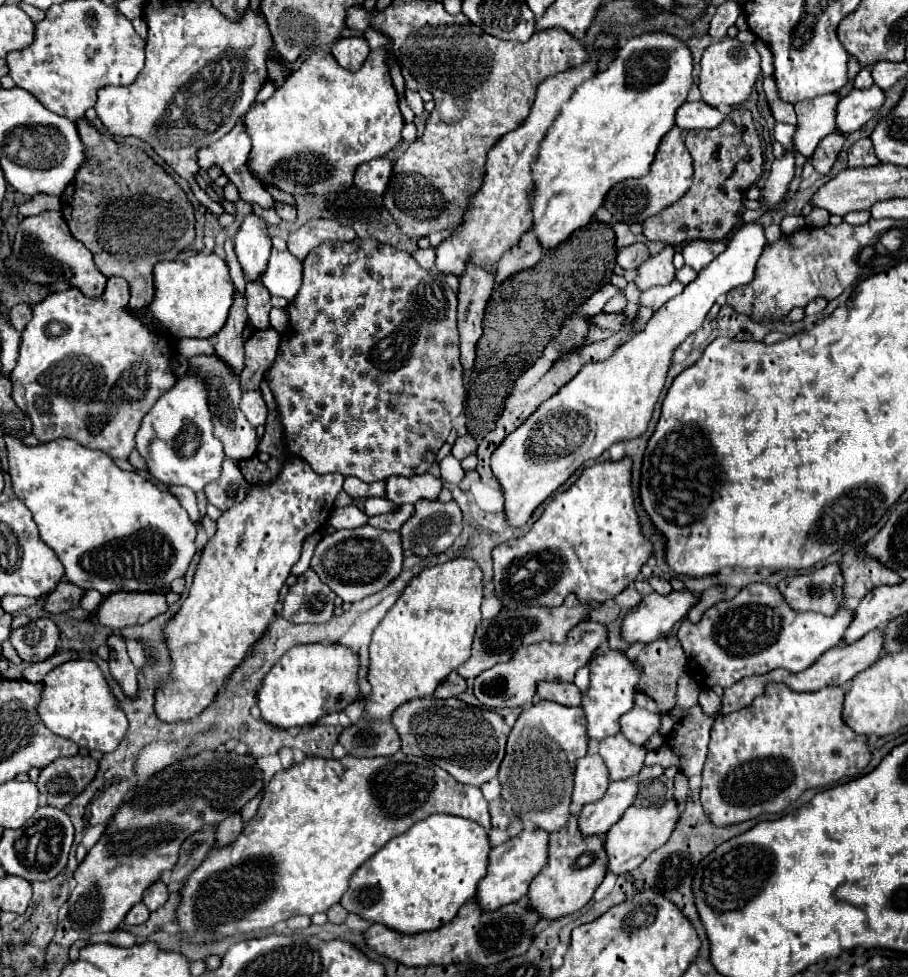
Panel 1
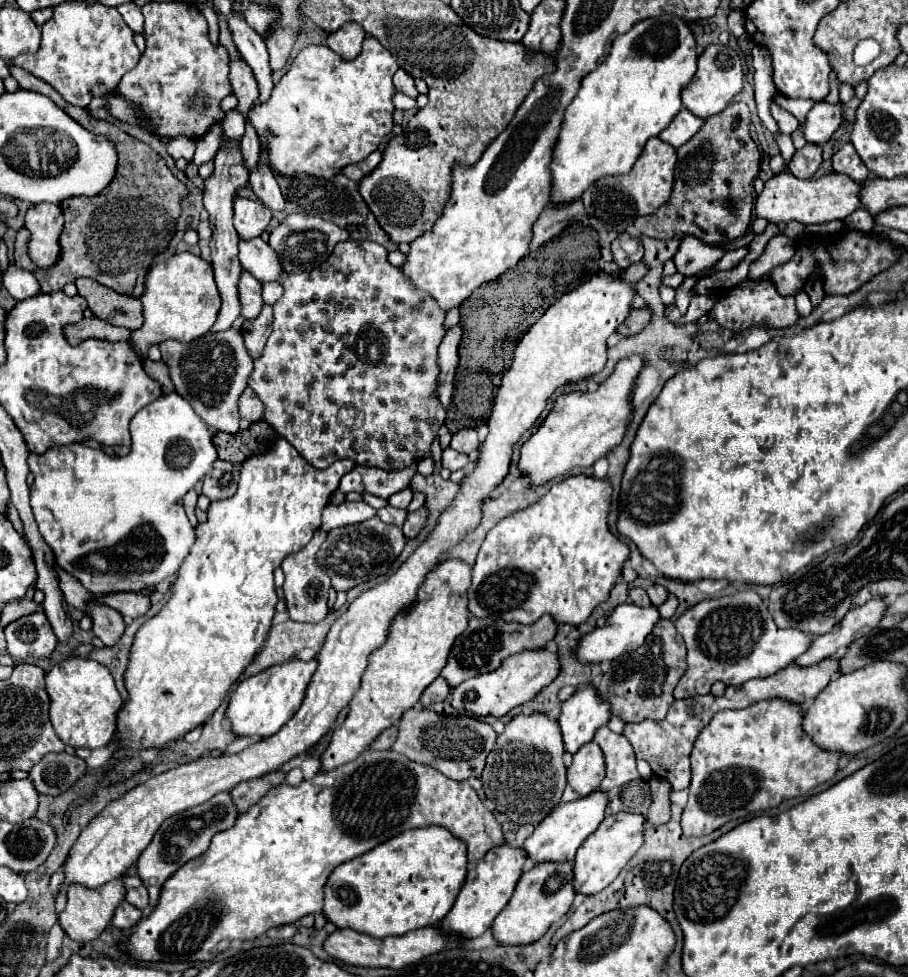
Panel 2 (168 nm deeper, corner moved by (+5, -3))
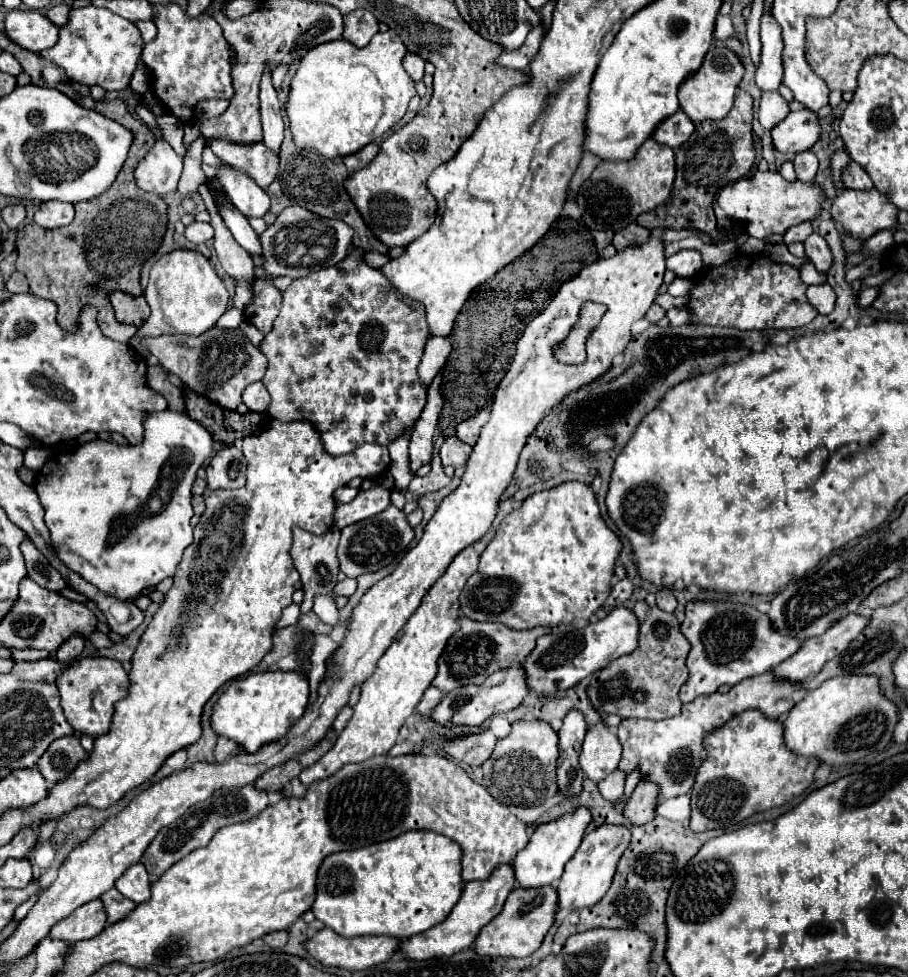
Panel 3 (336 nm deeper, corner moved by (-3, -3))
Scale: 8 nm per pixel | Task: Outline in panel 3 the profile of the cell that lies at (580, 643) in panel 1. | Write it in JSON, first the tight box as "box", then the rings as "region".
{"box":[433,665,531,725],"region":[[[523,665],[499,669],[493,675],[489,675],[487,681],[481,685],[463,685],[463,687],[457,687],[455,691],[447,693],[443,697],[443,703],[439,703],[439,709],[435,707],[433,719],[441,721],[445,725],[451,725],[451,723],[455,723],[455,725],[481,725],[485,719],[489,719],[495,713],[513,711],[515,707],[519,707],[523,703],[523,699],[529,693],[531,693],[531,687],[527,685],[527,673],[525,673]]]}

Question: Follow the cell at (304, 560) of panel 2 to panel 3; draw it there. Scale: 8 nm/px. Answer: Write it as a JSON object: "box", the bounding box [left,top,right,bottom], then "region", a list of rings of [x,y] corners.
{"box":[291,527,339,613],"region":[[[333,527],[325,535],[311,535],[307,531],[293,531],[293,545],[291,545],[291,559],[293,567],[301,575],[301,585],[303,585],[303,603],[301,603],[301,613],[309,613],[313,609],[313,601],[319,595],[329,595],[335,585],[337,585],[337,575],[339,575],[339,563],[337,563],[337,549],[339,543],[339,529]]]}

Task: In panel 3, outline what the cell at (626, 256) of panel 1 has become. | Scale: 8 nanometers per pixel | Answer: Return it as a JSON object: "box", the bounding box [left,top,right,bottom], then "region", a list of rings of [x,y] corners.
{"box":[613,223,651,251],"region":[[[631,223],[631,225],[625,227],[623,231],[615,233],[615,237],[613,237],[613,247],[615,247],[617,251],[623,251],[623,249],[627,249],[627,247],[631,247],[631,245],[641,245],[641,243],[645,243],[645,241],[649,239],[649,235],[651,235],[651,231],[645,231],[645,227],[641,227],[639,223]]]}

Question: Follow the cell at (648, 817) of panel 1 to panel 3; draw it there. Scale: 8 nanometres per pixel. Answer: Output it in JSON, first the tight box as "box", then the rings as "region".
{"box":[557,825,631,909],"region":[[[599,825],[597,829],[589,831],[583,837],[583,843],[579,845],[579,851],[575,853],[571,863],[567,863],[561,875],[561,881],[557,885],[559,907],[561,909],[581,909],[581,907],[595,905],[599,899],[603,899],[603,895],[611,887],[619,859],[623,857],[629,845],[631,845],[631,833],[623,825]]]}

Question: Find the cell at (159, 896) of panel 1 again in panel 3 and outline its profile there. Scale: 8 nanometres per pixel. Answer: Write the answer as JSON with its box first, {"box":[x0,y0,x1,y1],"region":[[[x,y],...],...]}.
{"box":[115,863,151,903],"region":[[[135,863],[131,865],[115,883],[115,887],[119,889],[121,895],[125,895],[127,899],[139,903],[145,903],[151,897],[151,885],[149,885],[149,875],[143,863]]]}

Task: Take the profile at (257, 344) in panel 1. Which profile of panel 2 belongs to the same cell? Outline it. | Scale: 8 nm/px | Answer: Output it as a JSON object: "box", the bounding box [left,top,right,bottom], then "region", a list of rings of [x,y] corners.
{"box":[241,303,273,359],"region":[[[265,303],[259,317],[253,321],[245,321],[241,327],[245,347],[253,359],[259,357],[259,353],[263,351],[263,347],[267,343],[267,337],[271,335],[271,321],[273,321],[273,309],[271,309],[271,305]]]}

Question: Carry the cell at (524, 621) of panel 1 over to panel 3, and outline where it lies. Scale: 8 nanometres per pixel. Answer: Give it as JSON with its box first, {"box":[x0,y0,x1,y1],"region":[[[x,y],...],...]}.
{"box":[433,617,549,693],"region":[[[461,617],[461,629],[449,639],[443,655],[439,657],[439,671],[433,681],[435,687],[449,693],[463,685],[479,685],[483,683],[493,671],[503,667],[517,667],[527,661],[527,655],[535,649],[535,641],[541,635],[547,635],[549,627],[535,627],[527,631],[511,629],[503,623],[479,623],[467,617]]]}

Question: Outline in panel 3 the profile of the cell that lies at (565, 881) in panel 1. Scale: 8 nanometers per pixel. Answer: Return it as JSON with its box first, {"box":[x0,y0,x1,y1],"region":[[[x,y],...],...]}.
{"box":[475,885,559,957],"region":[[[541,885],[541,887],[519,887],[513,889],[507,897],[507,903],[503,911],[479,933],[479,939],[475,941],[475,949],[479,955],[491,955],[491,957],[527,957],[533,951],[537,951],[547,935],[547,931],[555,923],[555,915],[559,909],[559,897],[557,889],[553,885]]]}

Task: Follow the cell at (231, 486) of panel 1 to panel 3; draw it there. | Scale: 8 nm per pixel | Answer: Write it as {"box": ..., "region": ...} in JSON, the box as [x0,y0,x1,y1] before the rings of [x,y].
{"box":[205,445,247,491],"region":[[[231,445],[231,447],[223,447],[221,451],[217,451],[205,473],[207,473],[207,487],[211,491],[215,489],[239,489],[245,485],[245,471],[247,471],[247,463],[245,463],[245,455],[239,449],[239,445]]]}

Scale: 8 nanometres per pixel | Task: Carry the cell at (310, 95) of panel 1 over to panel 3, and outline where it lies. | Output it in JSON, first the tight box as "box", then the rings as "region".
{"box":[285,29,415,159],"region":[[[391,29],[385,33],[377,33],[363,49],[357,49],[345,39],[311,47],[301,57],[301,63],[291,81],[291,89],[285,105],[293,143],[299,149],[319,153],[323,159],[335,159],[335,157],[347,157],[347,155],[359,153],[365,145],[369,145],[371,141],[377,141],[391,127],[395,127],[405,115],[409,101],[415,97],[415,83],[403,71],[403,65],[401,65],[401,59],[405,57],[405,53],[407,49],[403,47],[399,35],[395,35],[395,31]]]}

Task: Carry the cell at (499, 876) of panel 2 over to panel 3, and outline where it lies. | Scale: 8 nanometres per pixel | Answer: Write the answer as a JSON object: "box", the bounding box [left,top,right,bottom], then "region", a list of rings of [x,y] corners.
{"box":[401,863,517,959],"region":[[[511,863],[495,867],[491,877],[487,877],[483,881],[469,881],[469,883],[465,883],[463,895],[459,899],[459,903],[453,907],[451,915],[443,923],[423,931],[423,935],[415,935],[411,939],[401,941],[401,951],[407,953],[409,959],[433,959],[433,957],[453,955],[453,953],[459,953],[463,949],[473,947],[479,931],[501,913],[509,893],[515,887],[517,887],[517,879],[515,879],[515,871],[513,871]]]}

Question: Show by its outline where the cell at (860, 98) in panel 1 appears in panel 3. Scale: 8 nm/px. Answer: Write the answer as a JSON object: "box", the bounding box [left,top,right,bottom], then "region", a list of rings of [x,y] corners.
{"box":[773,109,821,153],"region":[[[807,109],[789,113],[773,131],[773,145],[781,153],[801,153],[811,149],[821,139],[819,115]]]}

